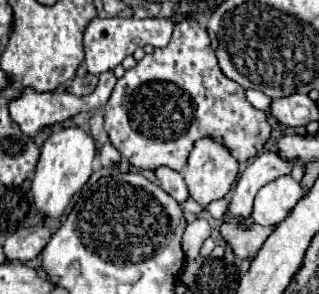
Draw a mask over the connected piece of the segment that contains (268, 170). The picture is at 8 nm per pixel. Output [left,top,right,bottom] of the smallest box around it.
[226,148,296,220]

